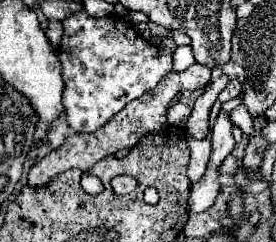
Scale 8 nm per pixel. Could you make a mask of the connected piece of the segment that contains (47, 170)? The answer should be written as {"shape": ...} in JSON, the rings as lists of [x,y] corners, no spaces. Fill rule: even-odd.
{"shape":[[[197,63],[185,71],[177,71],[177,73],[171,71],[167,77],[163,77],[159,81],[159,85],[153,91],[127,103],[125,109],[121,113],[117,113],[115,117],[111,117],[109,123],[105,123],[103,127],[99,127],[93,133],[71,133],[57,151],[51,151],[47,157],[39,159],[29,171],[29,187],[45,187],[55,175],[59,175],[67,169],[77,167],[81,171],[87,171],[103,157],[115,155],[121,149],[131,149],[143,135],[147,135],[151,131],[161,131],[167,125],[165,113],[175,95],[179,95],[185,89],[203,89],[203,87],[207,87],[209,79],[211,79],[211,69],[205,65],[197,65]]]}

